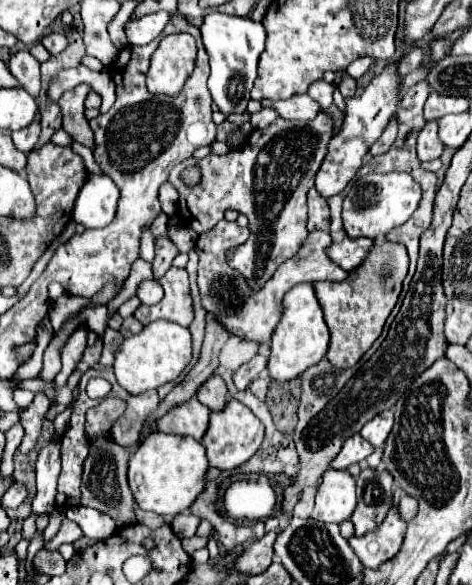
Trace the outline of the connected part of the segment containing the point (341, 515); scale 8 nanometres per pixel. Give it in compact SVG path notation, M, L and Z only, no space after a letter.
M328 469L316 493L312 519L322 523L342 523L356 509L356 481L348 471Z

